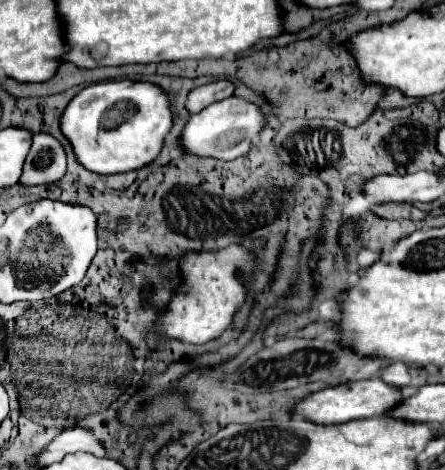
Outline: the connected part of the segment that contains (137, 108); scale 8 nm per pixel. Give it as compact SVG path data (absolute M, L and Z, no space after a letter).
M103 81L79 91L61 117L61 131L71 141L79 163L99 175L127 173L155 161L173 127L169 93L147 81Z

